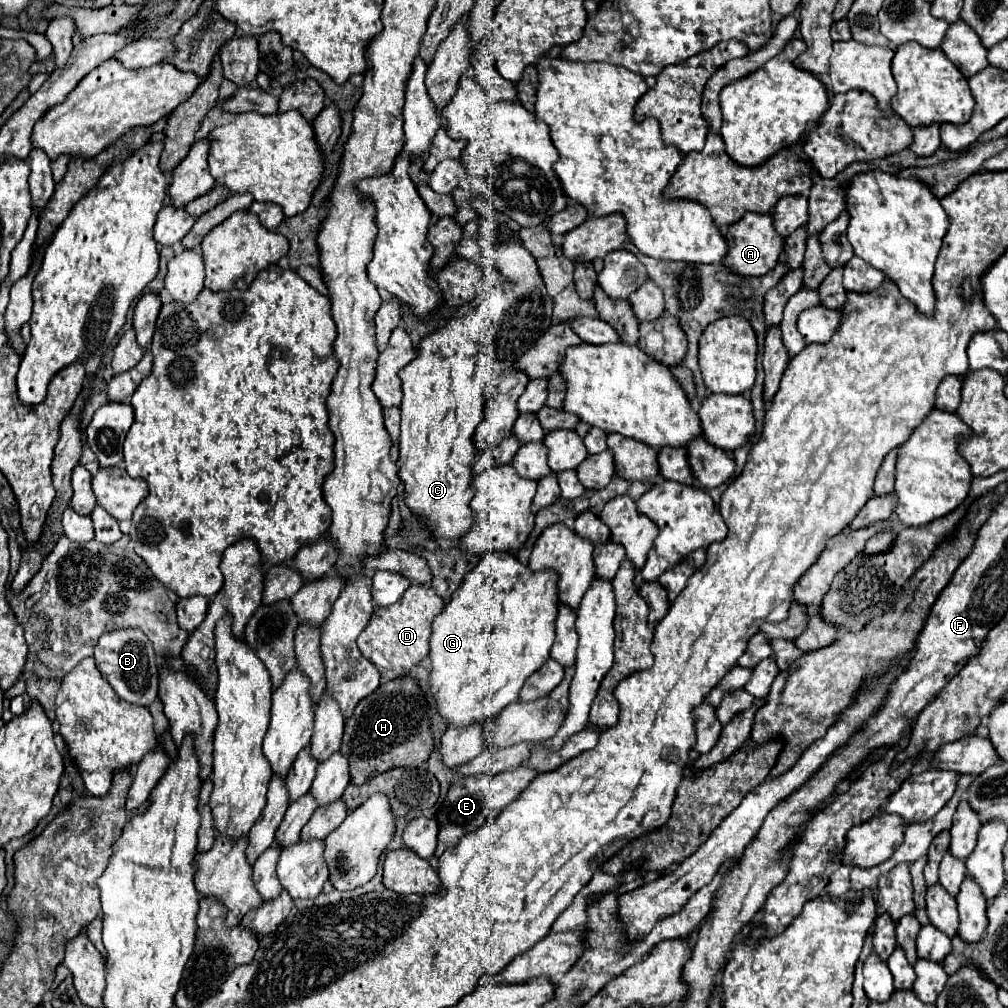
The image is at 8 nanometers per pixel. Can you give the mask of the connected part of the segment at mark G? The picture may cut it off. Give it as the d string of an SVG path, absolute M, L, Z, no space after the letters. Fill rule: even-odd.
M506 551L483 555L432 625L430 689L444 721L448 725L466 727L474 721L498 717L506 705L518 701L518 693L522 701L534 701L548 695L564 677L564 667L556 659L548 659L548 651L554 643L556 617L558 579L554 579L554 571L530 571L530 565L520 563L516 555Z

